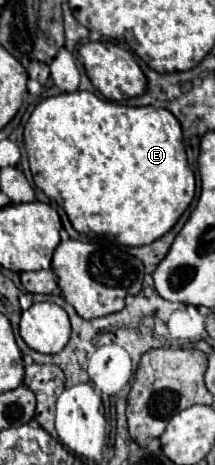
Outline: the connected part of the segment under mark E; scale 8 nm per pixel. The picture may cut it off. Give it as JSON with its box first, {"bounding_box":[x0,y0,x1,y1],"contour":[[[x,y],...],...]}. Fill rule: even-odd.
{"bounding_box":[24,91,195,247],"contour":[[[89,91],[59,93],[43,99],[31,113],[24,126],[24,147],[33,183],[51,203],[63,199],[73,229],[91,239],[111,237],[129,247],[149,245],[179,221],[195,197],[195,174],[187,163],[181,125],[167,109],[119,105]]]}

